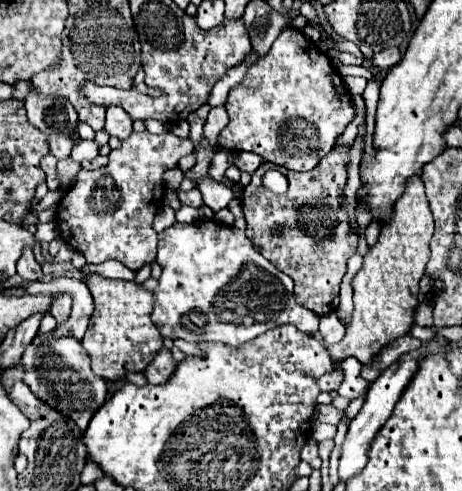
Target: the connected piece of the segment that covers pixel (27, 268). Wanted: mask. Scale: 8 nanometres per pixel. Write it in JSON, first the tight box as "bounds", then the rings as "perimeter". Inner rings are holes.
{"bounds":[17,247,43,279],"perimeter":[[[25,247],[23,249],[23,257],[17,261],[17,273],[21,277],[27,277],[27,279],[41,279],[43,277],[41,265],[37,263],[31,247]]]}

